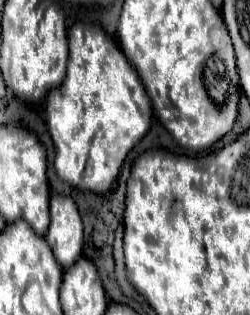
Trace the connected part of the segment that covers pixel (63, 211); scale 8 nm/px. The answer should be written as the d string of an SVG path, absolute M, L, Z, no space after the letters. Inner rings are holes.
M51 196L51 226L47 242L59 262L69 268L83 248L83 222L71 196Z

